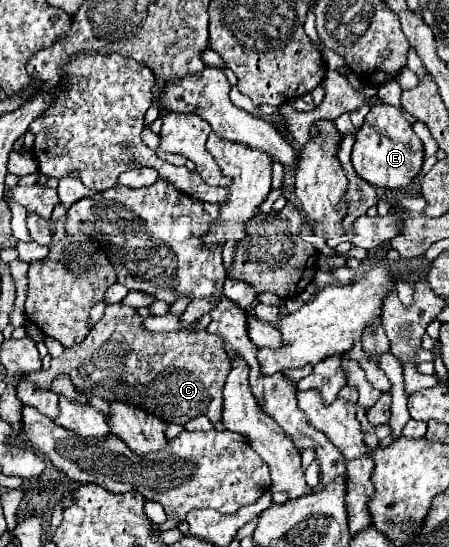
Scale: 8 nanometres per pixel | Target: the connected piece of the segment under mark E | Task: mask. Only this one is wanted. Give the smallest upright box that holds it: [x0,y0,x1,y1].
[352,100,424,188]

